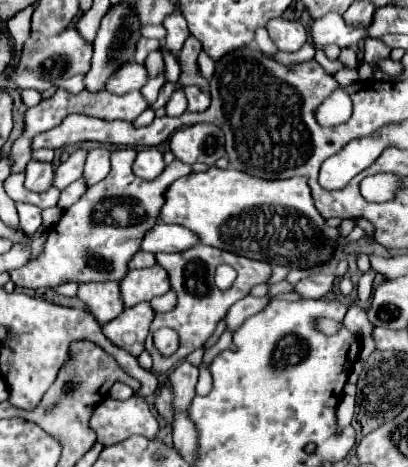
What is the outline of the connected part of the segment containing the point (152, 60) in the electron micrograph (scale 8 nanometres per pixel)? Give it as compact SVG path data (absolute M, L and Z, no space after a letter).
M154 51L154 53L150 53L144 65L148 67L148 75L150 75L150 77L158 75L160 71L164 71L164 63L162 63L162 53L160 53L160 51Z

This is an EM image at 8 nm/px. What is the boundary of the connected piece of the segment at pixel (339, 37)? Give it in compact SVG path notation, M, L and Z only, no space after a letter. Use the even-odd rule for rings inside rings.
M328 13L314 21L310 33L316 47L330 45L330 43L338 47L350 47L350 45L358 45L362 39L368 37L368 27L352 27L344 23L342 15Z

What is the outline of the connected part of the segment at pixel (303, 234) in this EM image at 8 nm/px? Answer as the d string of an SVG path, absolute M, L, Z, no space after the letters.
M216 165L202 173L192 173L176 179L164 193L164 205L160 209L160 221L176 223L190 229L204 245L230 251L234 255L252 257L270 265L288 265L292 269L314 267L324 263L334 247L340 243L338 229L328 227L314 207L310 187L304 177L292 177L282 181L266 181L246 175L236 169L218 169Z

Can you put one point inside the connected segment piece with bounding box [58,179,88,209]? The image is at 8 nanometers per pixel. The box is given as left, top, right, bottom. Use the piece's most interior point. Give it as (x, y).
(72, 193)

